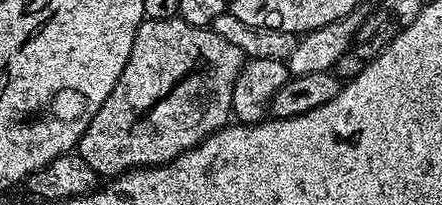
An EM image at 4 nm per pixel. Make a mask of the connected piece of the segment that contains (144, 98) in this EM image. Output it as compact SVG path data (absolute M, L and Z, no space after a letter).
M180 17L144 20L137 28L133 52L129 52L129 60L125 60L125 68L117 84L113 84L113 92L109 92L105 104L97 108L93 120L89 120L79 138L77 153L81 160L85 160L95 174L107 180L129 170L173 161L177 155L191 150L198 142L204 142L210 134L228 125L232 117L233 84L244 61L241 48L233 48L233 44L221 40L221 36L208 27L191 26Z

